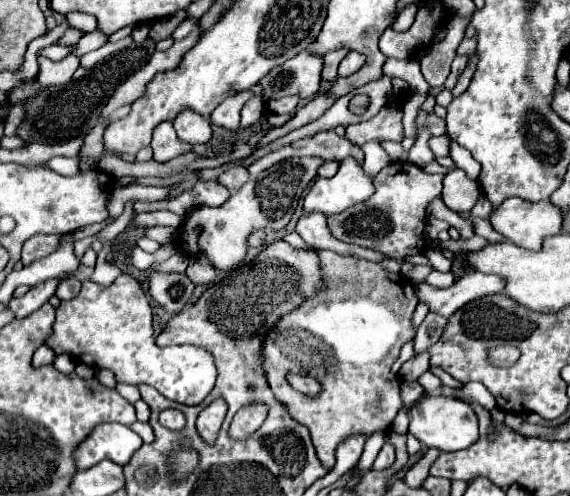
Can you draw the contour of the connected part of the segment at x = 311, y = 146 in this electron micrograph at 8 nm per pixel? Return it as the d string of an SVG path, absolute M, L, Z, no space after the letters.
M321 131L313 137L293 141L291 145L285 145L277 151L269 151L267 155L259 157L253 165L249 165L249 173L251 177L255 177L257 173L265 171L269 165L275 165L289 157L303 157L303 155L317 155L323 157L325 161L343 161L347 157L355 157L359 165L363 163L363 151L359 145L339 137L335 131Z

